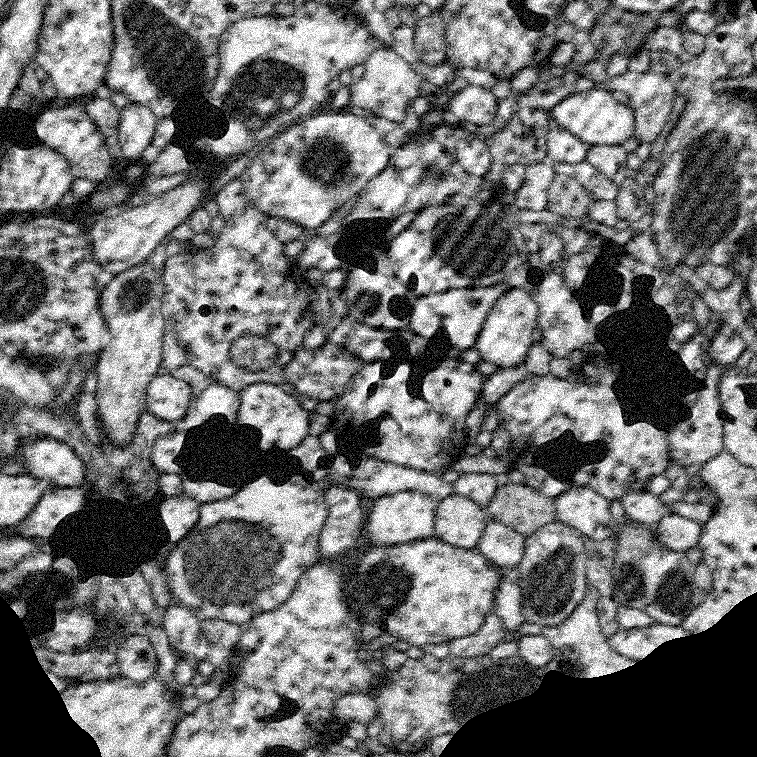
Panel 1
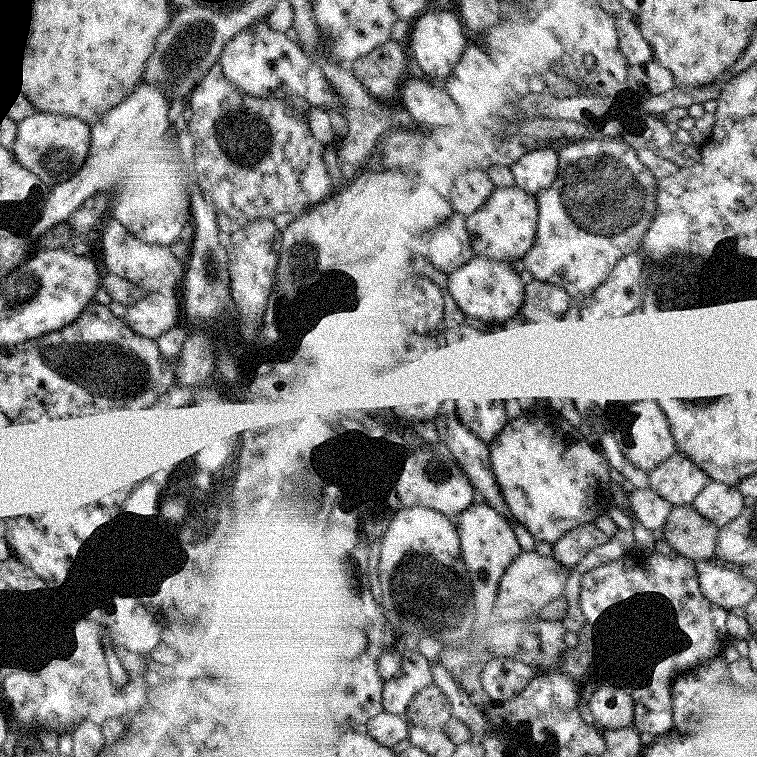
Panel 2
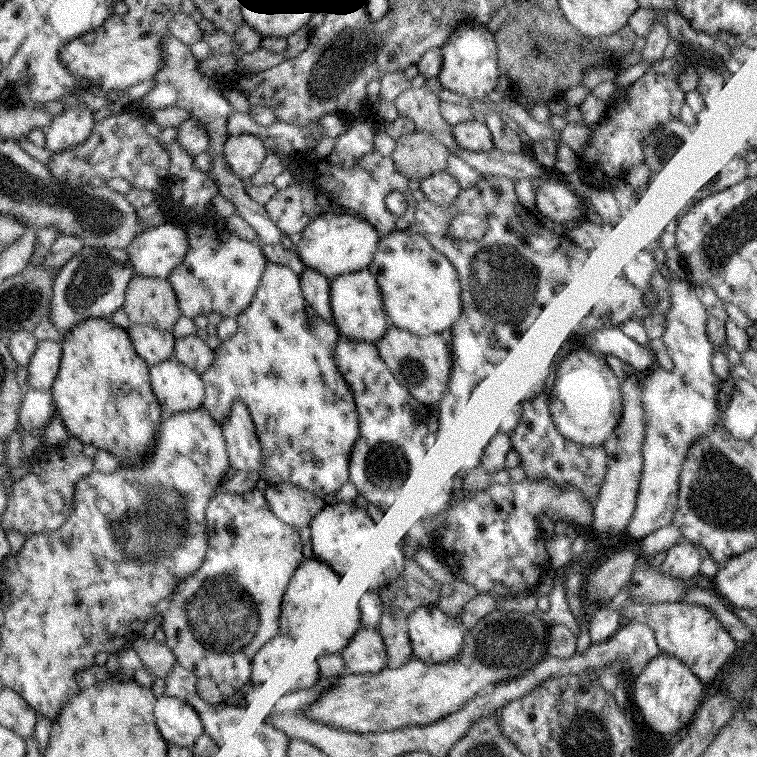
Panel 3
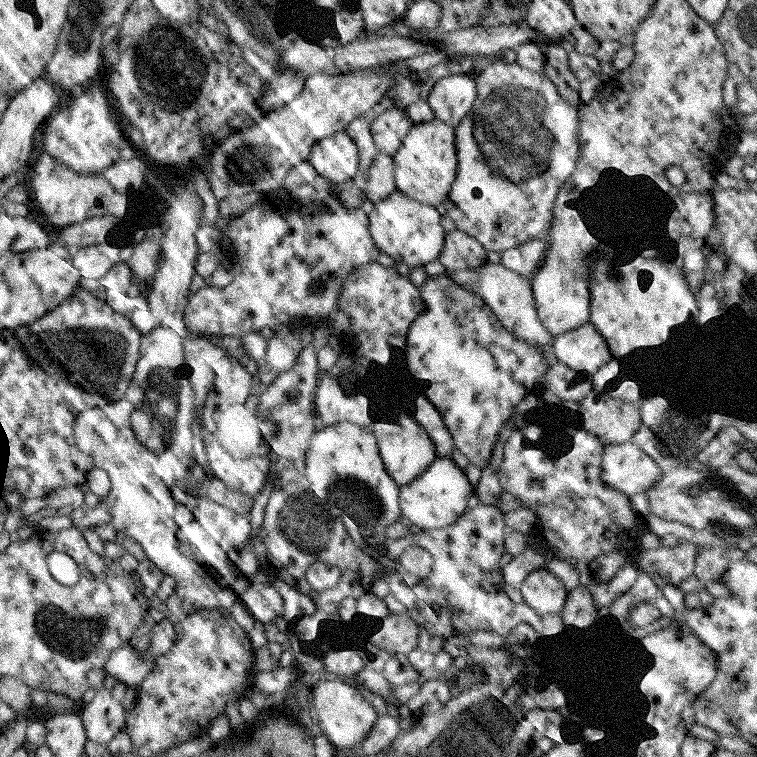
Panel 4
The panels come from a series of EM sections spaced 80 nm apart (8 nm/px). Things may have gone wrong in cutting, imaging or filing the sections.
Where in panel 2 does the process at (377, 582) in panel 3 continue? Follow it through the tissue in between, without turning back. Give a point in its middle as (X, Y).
(489, 290)

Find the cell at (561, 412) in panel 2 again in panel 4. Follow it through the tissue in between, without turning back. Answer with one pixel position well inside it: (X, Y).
(462, 252)

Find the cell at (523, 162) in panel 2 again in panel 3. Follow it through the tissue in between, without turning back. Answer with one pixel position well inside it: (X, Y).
(279, 656)

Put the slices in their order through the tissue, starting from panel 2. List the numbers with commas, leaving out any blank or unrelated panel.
2, 1, 4, 3

